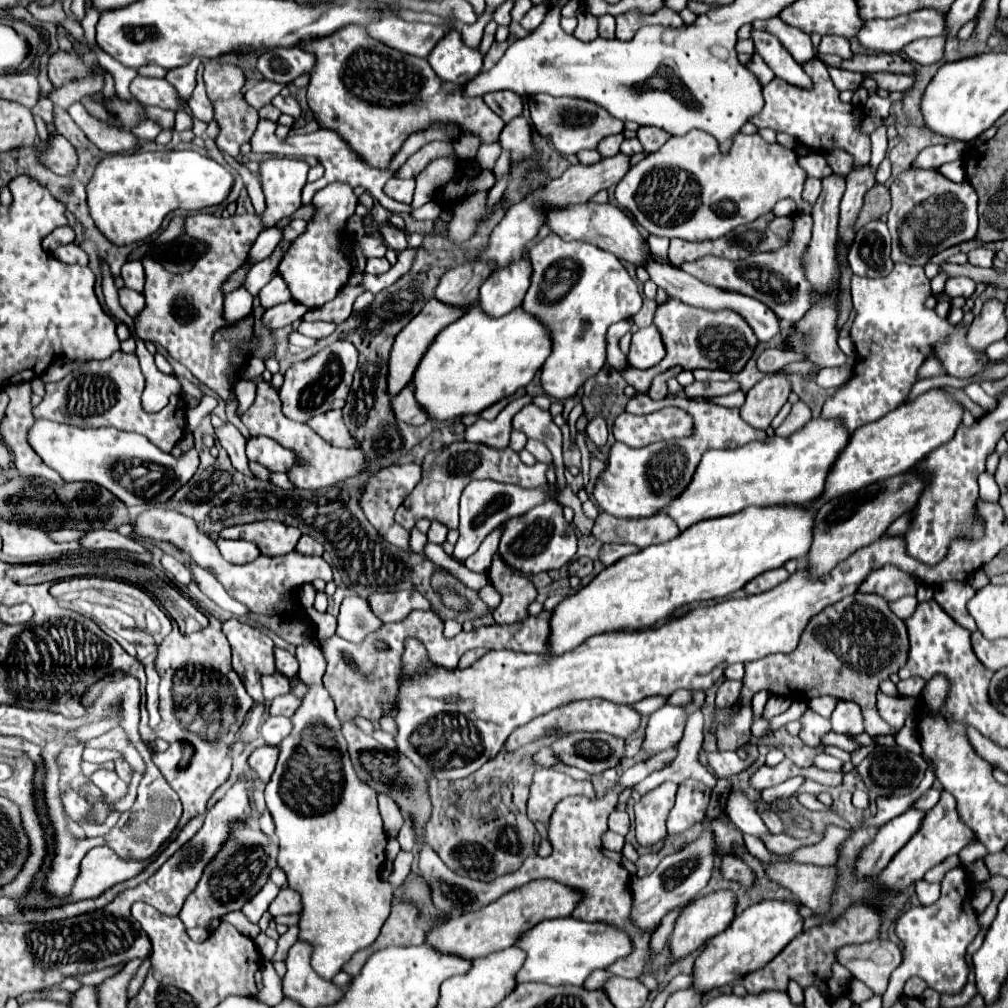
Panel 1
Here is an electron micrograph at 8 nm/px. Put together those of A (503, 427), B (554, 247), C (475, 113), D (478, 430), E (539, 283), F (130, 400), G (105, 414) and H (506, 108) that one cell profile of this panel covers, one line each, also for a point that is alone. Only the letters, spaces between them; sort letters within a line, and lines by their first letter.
A D
B E
C
F G
H

